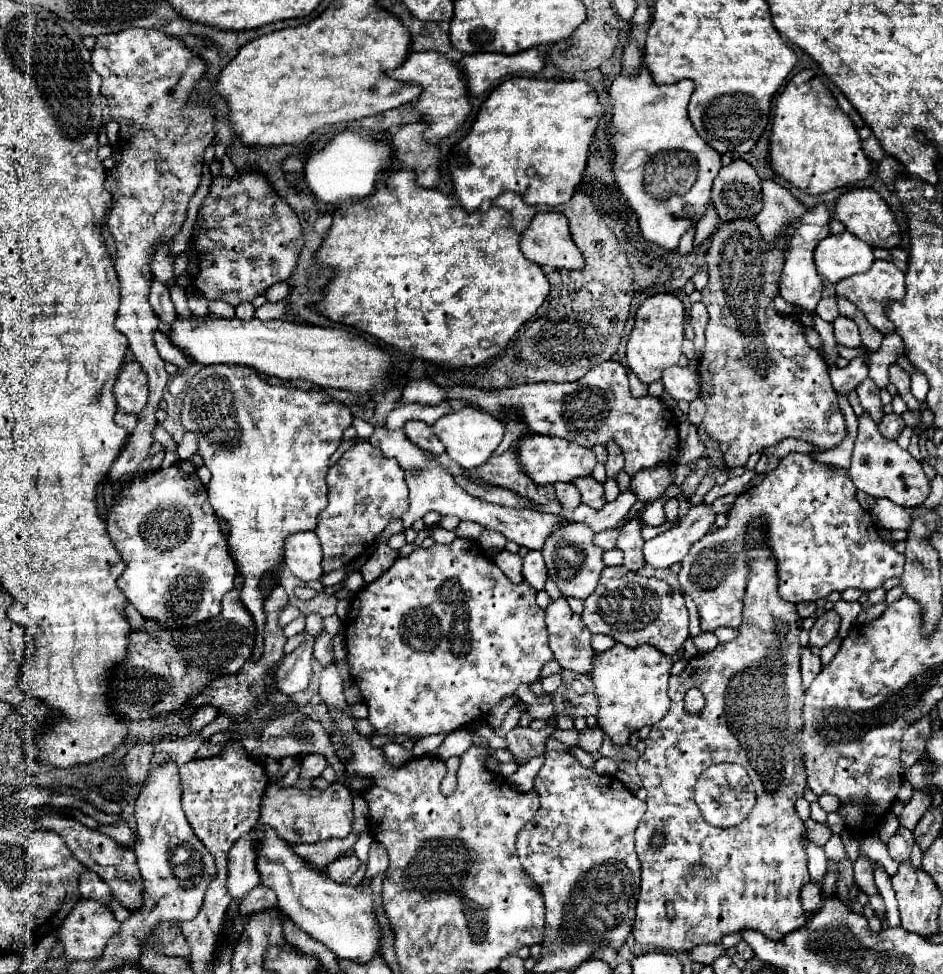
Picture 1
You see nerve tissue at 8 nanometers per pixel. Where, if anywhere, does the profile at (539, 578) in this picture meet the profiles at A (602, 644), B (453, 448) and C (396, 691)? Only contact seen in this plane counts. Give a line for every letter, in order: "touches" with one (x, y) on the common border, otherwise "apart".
A: apart
B: apart
C: touches (531, 585)

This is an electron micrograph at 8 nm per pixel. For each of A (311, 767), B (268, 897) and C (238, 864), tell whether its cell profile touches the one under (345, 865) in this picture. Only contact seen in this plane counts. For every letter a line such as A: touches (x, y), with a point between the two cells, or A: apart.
A: apart
B: apart
C: apart

